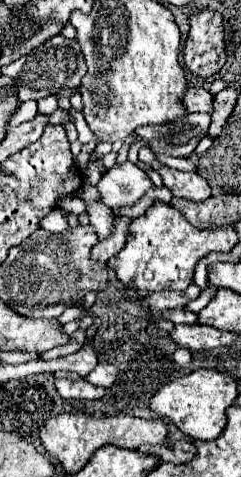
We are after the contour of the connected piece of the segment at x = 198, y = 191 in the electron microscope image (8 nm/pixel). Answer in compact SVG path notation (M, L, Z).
M141 148L139 150L139 160L145 162L145 164L151 164L151 168L161 174L165 188L171 190L173 196L195 200L195 202L207 200L211 196L209 184L197 172L181 172L181 170L169 168L165 164L161 164L157 160L157 156L149 148Z

